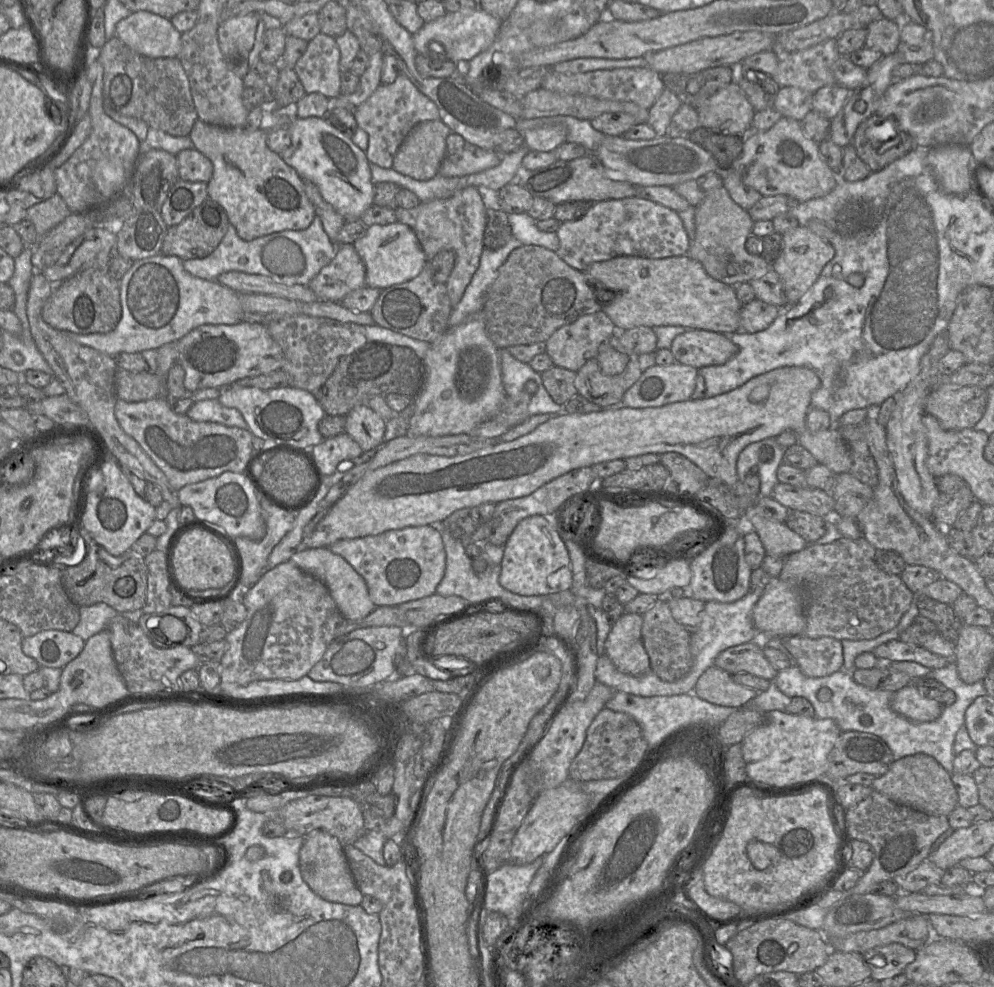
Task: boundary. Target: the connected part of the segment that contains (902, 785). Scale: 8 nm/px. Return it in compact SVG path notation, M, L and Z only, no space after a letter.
M924 753L905 756L894 761L884 775L873 781L872 788L898 804L929 815L948 817L958 806L958 793L951 780L951 774L934 757Z

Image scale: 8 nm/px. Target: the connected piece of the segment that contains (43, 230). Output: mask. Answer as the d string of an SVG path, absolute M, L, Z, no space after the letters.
M56 193L49 199L30 207L26 213L26 220L34 224L39 239L70 214L71 211L66 203Z

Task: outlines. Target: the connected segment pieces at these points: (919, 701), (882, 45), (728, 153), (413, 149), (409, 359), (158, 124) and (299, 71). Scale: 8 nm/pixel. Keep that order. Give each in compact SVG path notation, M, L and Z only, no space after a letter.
M910 683L894 692L891 708L899 715L913 722L931 722L940 717L943 705L918 693L917 687Z
M883 17L871 22L867 27L864 47L881 52L884 56L897 52L900 41L900 21L892 21Z
M699 126L686 137L710 152L720 166L719 172L722 173L740 157L746 136L726 134Z
M441 120L424 121L415 125L398 148L392 169L418 181L427 181L438 175L446 153L446 139L452 131Z
M367 342L350 355L342 357L327 381L312 392L326 415L347 415L355 406L372 396L405 395L413 399L425 383L423 360L410 348L381 342Z
M116 36L95 52L103 67L103 108L110 118L117 122L120 116L133 117L171 136L189 136L198 115L188 77L178 57L143 56Z
M319 33L308 42L304 54L298 59L293 70L300 80L305 93L320 93L328 99L336 99L340 89L340 51L335 38Z

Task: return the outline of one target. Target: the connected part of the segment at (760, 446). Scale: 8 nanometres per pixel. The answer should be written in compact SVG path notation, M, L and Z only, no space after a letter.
M774 437L746 446L736 462L738 480L743 481L751 468L757 469L760 479L760 496L771 497L777 479L777 469L787 448L779 445Z

